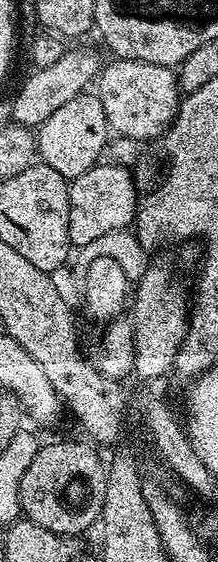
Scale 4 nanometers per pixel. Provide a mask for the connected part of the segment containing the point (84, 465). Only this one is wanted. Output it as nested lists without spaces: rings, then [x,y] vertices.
[[[63,440],[60,444],[44,443],[40,446],[33,462],[29,462],[29,470],[25,470],[19,487],[19,506],[26,519],[58,536],[79,538],[94,520],[96,523],[102,517],[108,469],[103,468],[103,460],[94,452],[95,448],[90,443],[87,444],[78,444],[75,440]]]

